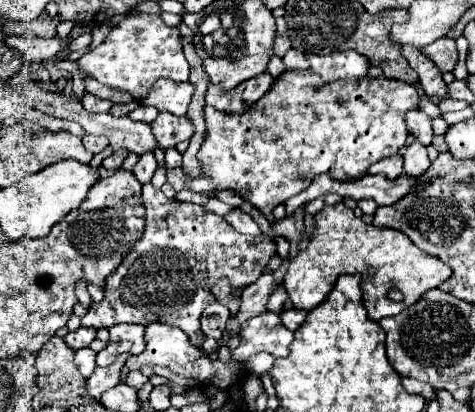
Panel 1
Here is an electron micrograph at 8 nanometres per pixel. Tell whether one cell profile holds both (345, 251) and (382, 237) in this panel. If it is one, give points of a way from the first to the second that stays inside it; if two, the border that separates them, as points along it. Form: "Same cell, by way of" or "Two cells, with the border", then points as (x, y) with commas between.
Same cell, by way of (351, 255)

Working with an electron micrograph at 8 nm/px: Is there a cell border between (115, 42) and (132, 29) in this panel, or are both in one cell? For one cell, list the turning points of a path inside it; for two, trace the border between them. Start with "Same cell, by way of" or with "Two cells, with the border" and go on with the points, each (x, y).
Same cell, by way of (124, 33)

